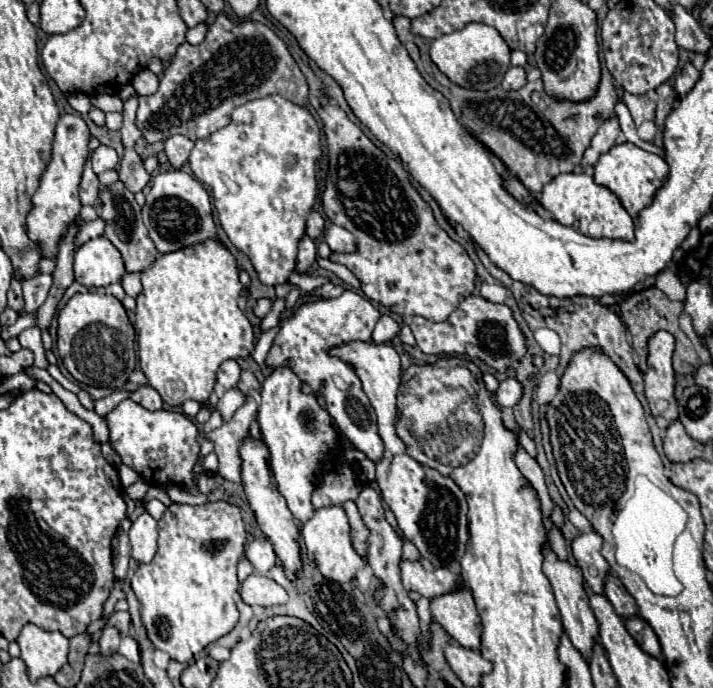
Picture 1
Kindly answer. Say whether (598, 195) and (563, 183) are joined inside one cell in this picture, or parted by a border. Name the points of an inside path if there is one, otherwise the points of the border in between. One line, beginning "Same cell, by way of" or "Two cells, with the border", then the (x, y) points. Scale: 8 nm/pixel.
Same cell, by way of (579, 195), (570, 190), (566, 182)

